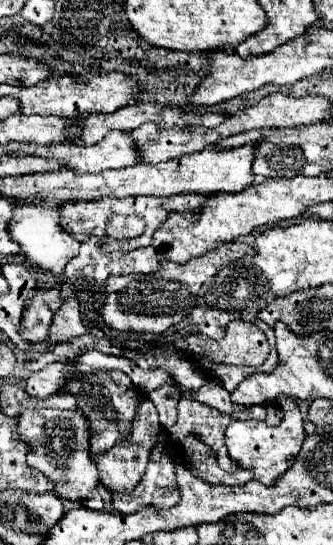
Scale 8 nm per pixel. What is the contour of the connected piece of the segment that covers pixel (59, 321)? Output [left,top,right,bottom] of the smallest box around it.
[51,297,87,341]

